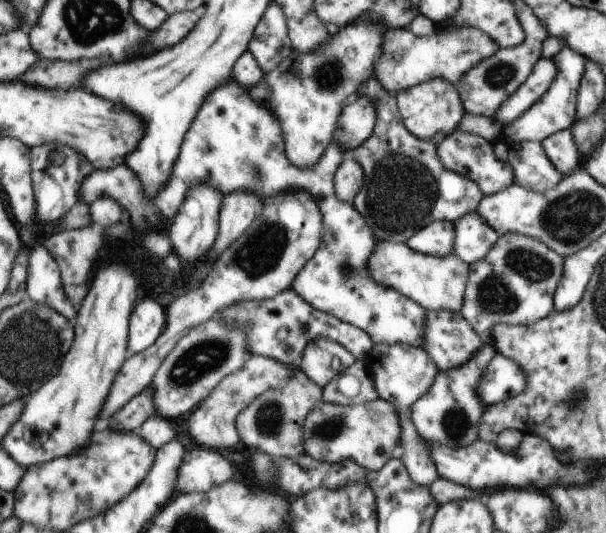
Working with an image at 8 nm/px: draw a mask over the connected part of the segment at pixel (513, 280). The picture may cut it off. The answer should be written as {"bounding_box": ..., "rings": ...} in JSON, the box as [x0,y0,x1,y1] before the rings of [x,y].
{"bounding_box":[460,234,565,342],"rings":[[[504,234],[478,263],[470,265],[470,280],[460,312],[484,342],[491,342],[496,324],[530,325],[554,311],[554,293],[562,278],[565,257],[528,235]]]}

